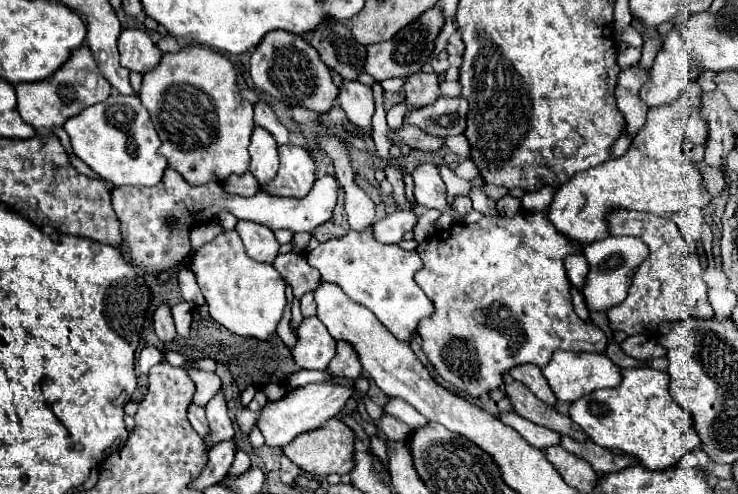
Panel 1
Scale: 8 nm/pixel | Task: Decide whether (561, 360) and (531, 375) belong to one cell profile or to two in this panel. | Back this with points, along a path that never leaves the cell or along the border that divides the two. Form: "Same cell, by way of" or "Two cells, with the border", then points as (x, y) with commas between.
Two cells, with the border (542, 368), (542, 373), (544, 374), (544, 377), (548, 380), (549, 386), (552, 388), (553, 394), (557, 397), (557, 400)

